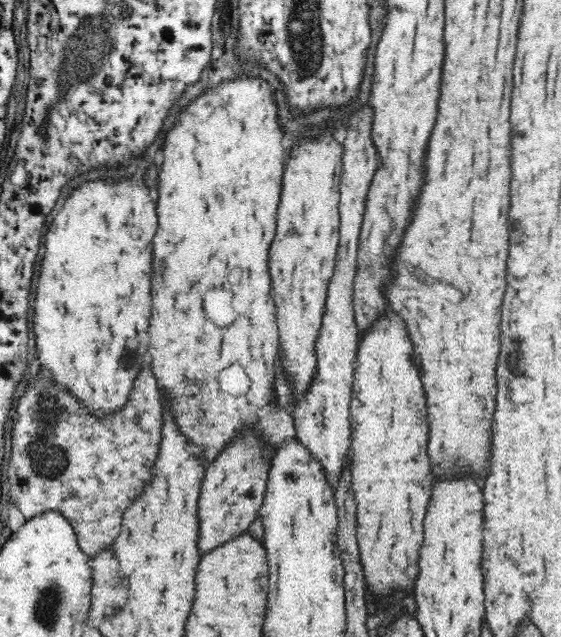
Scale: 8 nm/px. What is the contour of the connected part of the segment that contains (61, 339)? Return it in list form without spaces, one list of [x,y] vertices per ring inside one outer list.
[[[130,177],[120,181],[96,179],[86,181],[68,197],[46,233],[32,323],[38,361],[52,383],[68,389],[70,395],[76,395],[85,411],[99,419],[126,405],[149,348],[152,239],[158,227],[156,213],[145,184],[138,187]]]

